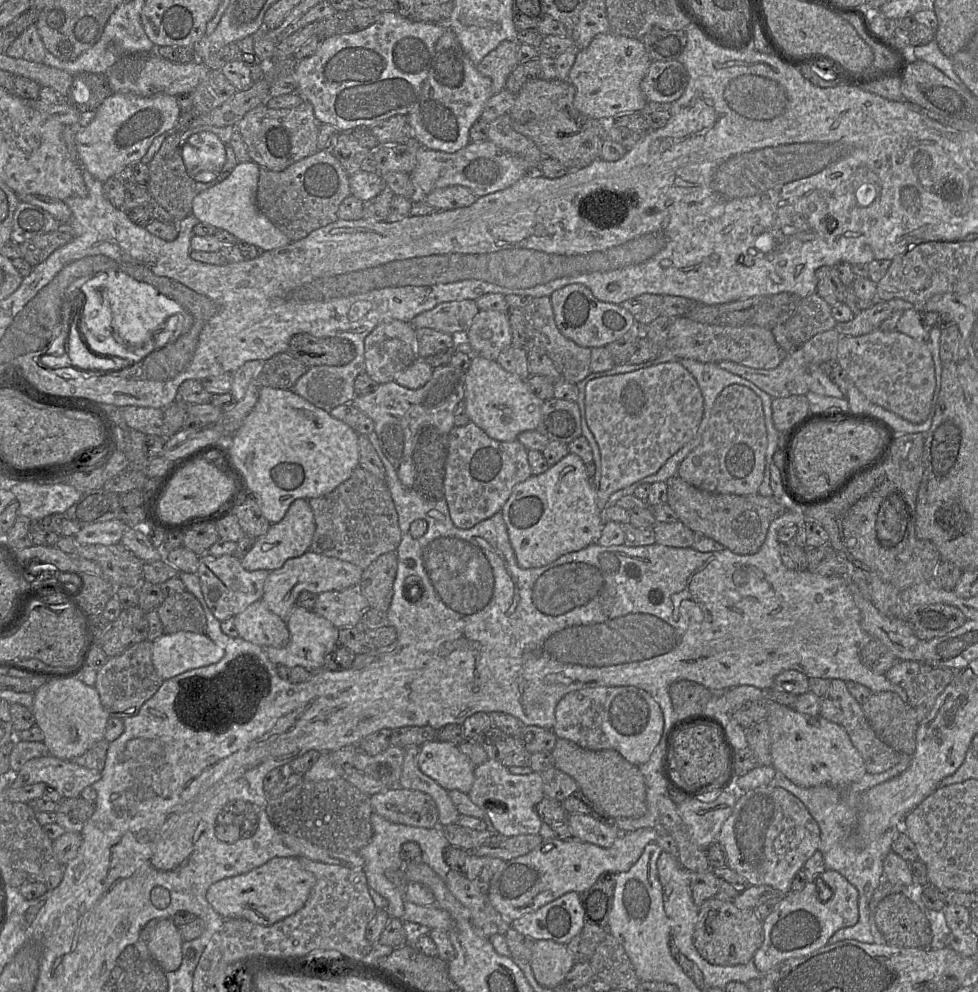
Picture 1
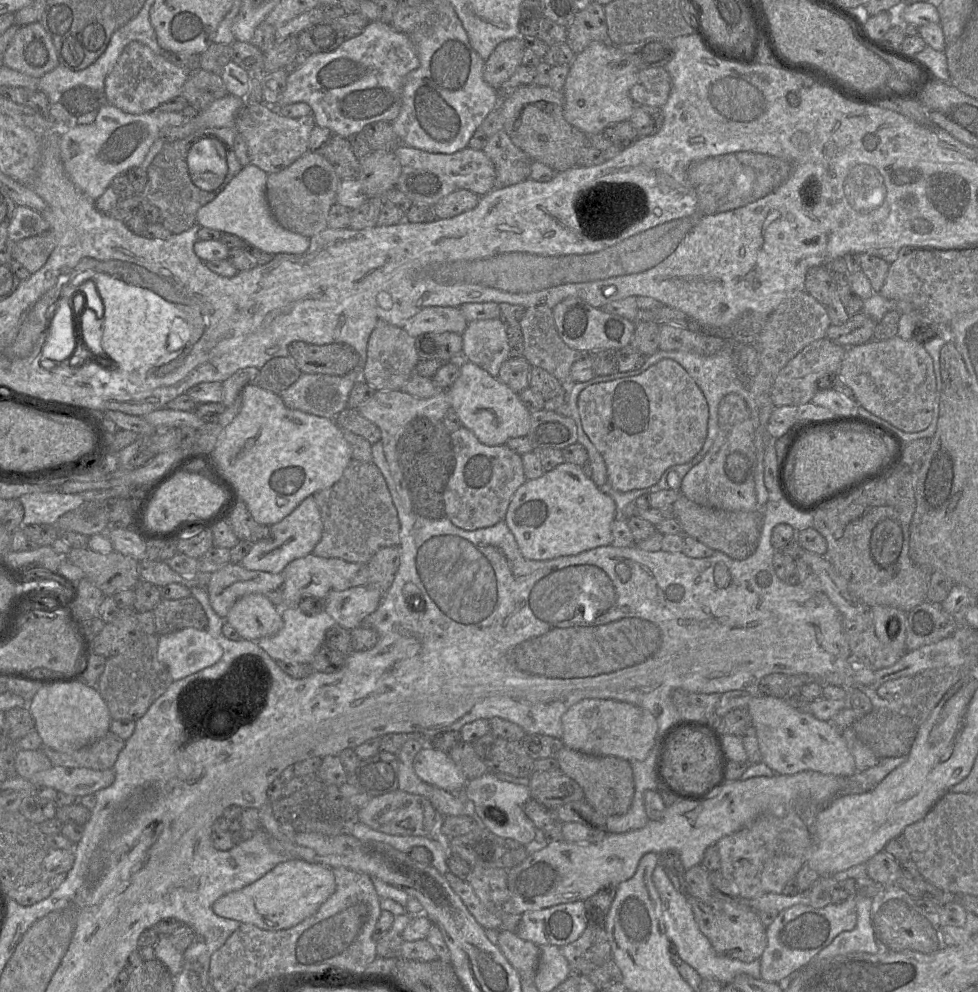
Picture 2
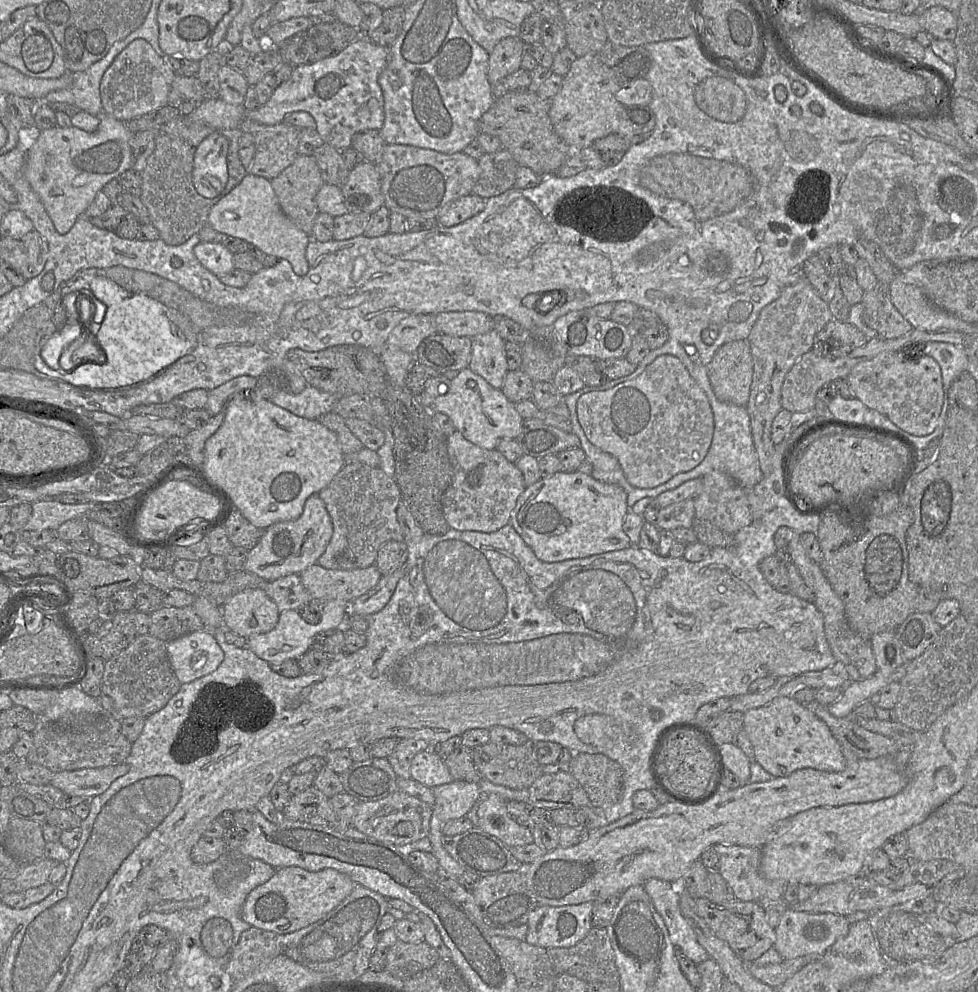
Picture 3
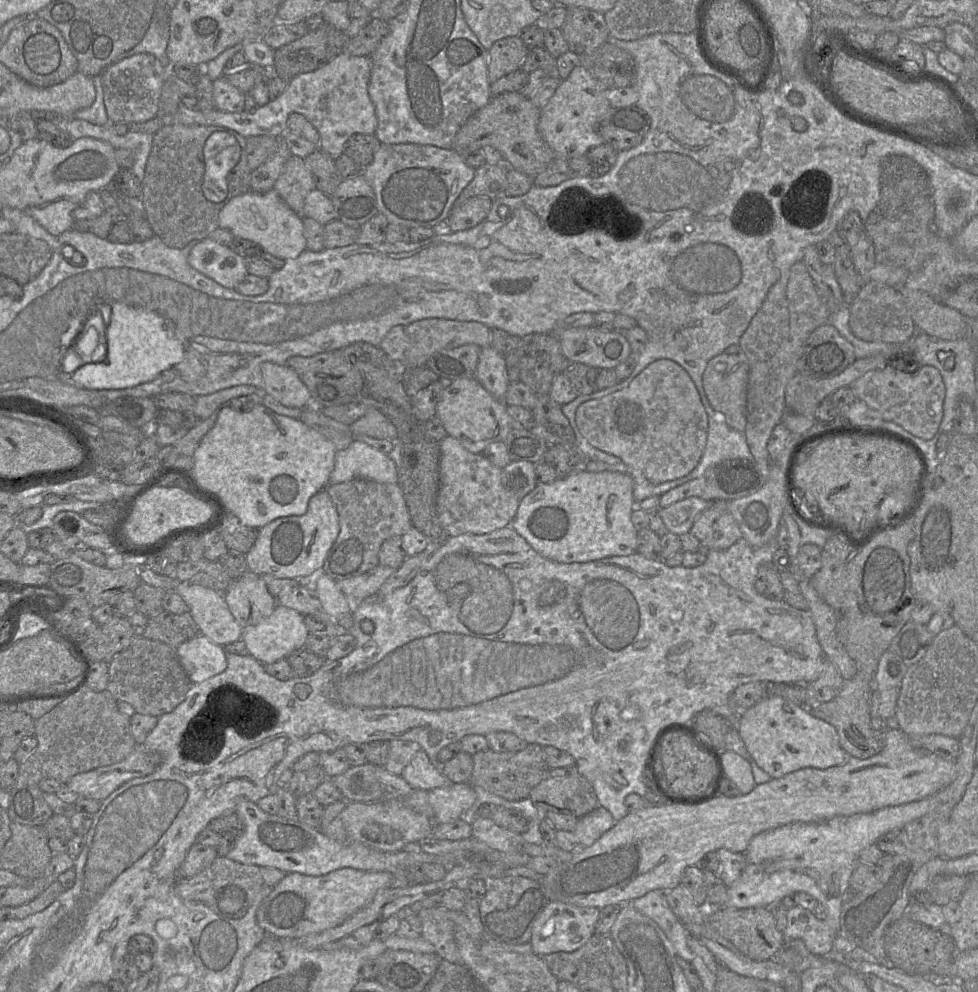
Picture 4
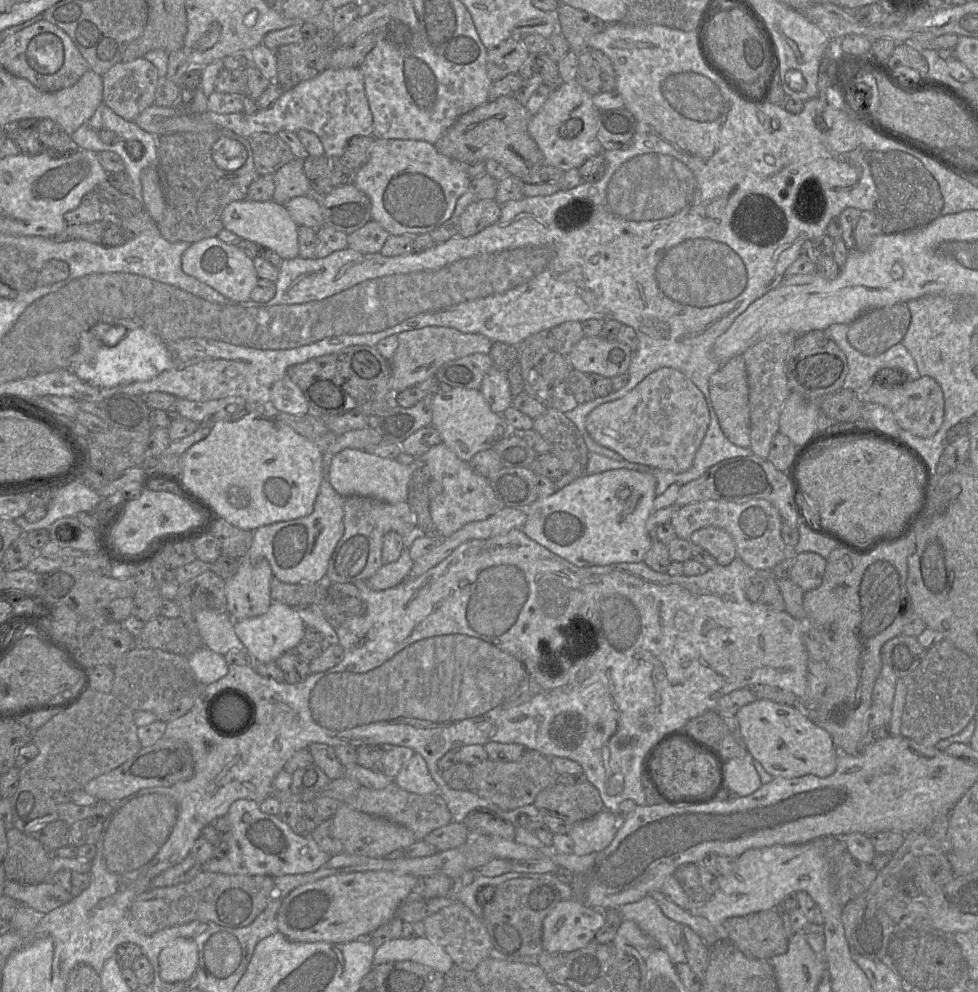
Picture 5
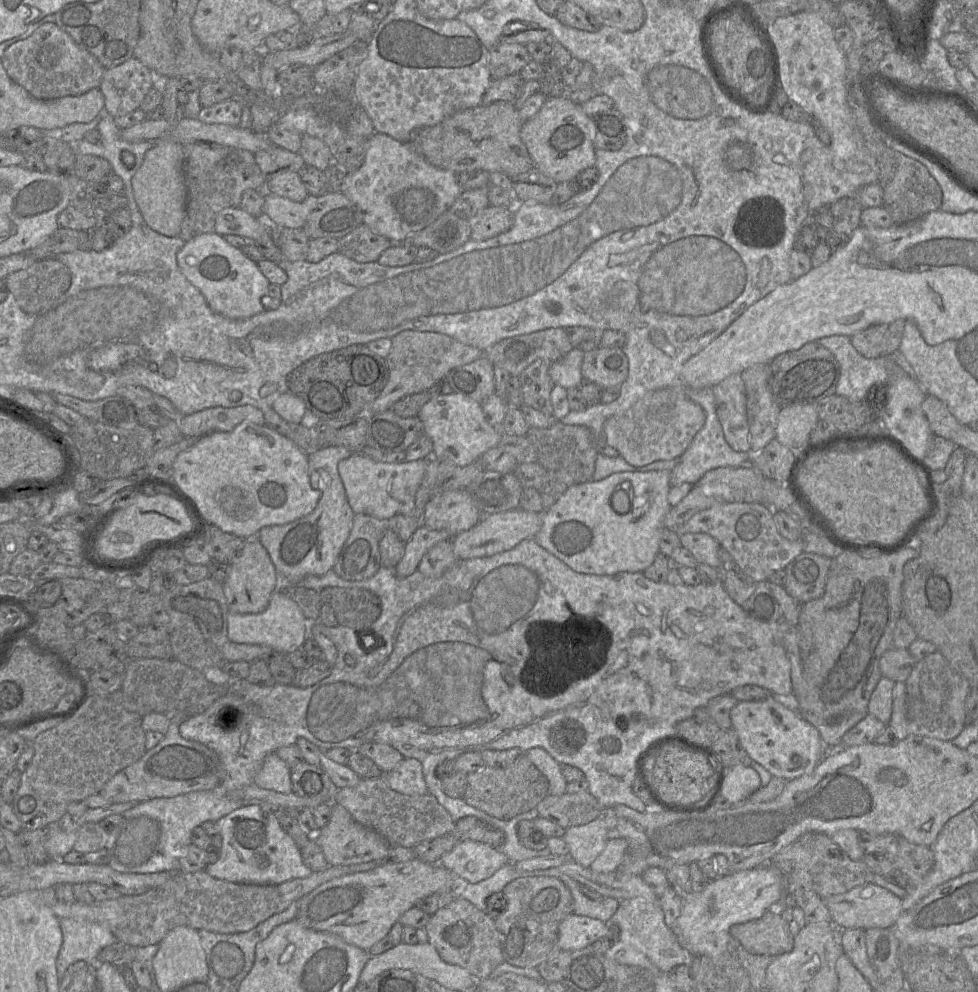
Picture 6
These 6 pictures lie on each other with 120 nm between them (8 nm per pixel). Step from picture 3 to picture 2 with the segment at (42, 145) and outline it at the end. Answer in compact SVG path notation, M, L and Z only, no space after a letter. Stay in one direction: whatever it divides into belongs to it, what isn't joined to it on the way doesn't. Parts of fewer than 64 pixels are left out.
M104 103L93 123L72 125L61 135L60 154L65 172L80 191L91 200L96 200L110 186L115 176L141 166L163 128L181 125L185 120L187 118L181 112L152 110L129 114Z

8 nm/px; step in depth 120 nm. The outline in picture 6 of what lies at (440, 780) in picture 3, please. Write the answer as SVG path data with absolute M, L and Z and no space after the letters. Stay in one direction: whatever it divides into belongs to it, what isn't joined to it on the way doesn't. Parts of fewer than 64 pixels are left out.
M404 758L393 770L384 773L390 788L405 795L424 795L429 793L423 774L423 766L415 758Z

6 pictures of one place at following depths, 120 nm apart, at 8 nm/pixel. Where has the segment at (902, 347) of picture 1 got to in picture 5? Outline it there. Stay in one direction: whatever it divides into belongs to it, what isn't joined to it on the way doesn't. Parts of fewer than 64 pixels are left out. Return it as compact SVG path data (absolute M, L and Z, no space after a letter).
M921 376L903 385L888 388L880 387L878 382L872 383L860 395L864 403L876 403L889 409L897 424L905 431L922 438L933 436L944 420L944 394L940 385L930 376Z

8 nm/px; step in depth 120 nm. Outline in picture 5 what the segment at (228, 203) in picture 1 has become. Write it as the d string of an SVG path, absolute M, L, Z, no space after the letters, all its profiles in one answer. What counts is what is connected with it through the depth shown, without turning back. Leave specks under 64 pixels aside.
M244 199L227 205L222 214L224 229L234 232L243 239L262 244L283 259L299 257L298 227L284 204L274 200L265 202Z

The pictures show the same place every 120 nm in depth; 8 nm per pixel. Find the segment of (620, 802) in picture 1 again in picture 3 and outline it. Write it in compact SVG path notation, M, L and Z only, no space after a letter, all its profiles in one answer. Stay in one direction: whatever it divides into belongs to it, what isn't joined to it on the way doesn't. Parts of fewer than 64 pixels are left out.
M573 753L569 772L587 793L591 806L606 809L620 800L624 770L606 755Z

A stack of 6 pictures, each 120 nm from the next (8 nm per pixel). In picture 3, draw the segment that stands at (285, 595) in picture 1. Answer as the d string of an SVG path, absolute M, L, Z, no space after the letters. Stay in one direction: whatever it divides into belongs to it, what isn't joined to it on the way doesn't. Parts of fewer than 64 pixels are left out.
M315 563L300 572L302 584L313 600L351 603L379 582L382 574L375 565L348 570L326 569Z

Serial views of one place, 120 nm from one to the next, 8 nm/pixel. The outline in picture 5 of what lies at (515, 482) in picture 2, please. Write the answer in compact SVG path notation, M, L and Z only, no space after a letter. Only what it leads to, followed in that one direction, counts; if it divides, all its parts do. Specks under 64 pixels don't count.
M442 442L416 459L420 459L429 472L430 512L440 539L450 537L465 525L485 520L504 508L489 479L473 471L468 462L459 459Z

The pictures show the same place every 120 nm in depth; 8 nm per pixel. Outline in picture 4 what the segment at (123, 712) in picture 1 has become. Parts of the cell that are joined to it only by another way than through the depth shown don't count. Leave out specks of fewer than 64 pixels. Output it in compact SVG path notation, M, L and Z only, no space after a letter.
M135 637L132 643L123 651L116 654L108 663L109 677L107 691L117 701L129 703L136 713L159 717L173 711L183 702L193 683L182 667L176 649L157 640L146 637Z

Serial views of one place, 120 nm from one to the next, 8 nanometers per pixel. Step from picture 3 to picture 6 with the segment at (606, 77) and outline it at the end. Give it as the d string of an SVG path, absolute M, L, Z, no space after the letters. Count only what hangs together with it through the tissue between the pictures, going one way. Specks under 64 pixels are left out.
M566 96L546 99L541 109L524 122L520 136L533 160L534 168L557 184L576 181L580 172L596 164L592 117L584 113L581 105L573 103Z

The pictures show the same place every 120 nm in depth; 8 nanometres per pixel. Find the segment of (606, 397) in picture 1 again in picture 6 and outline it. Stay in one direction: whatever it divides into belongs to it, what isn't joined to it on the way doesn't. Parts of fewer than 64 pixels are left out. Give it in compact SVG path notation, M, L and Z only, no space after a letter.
M662 388L645 394L621 415L608 418L603 425L606 442L632 466L642 467L658 460L679 458L705 423L706 415L700 405L690 400L683 390Z

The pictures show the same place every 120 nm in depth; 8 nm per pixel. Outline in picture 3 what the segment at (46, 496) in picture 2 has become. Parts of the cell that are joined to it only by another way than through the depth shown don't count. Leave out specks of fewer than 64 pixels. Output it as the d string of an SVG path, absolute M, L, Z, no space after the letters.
M41 499L31 505L32 514L23 531L44 529L56 531L67 520L75 517L88 517L92 504L64 504L54 499Z

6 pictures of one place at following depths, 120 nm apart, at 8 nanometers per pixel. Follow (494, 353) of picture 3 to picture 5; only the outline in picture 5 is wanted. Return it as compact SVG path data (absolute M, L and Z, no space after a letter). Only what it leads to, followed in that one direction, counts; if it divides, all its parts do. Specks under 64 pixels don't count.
M492 366L484 376L480 392L492 412L501 415L512 406L513 395L507 378L507 372Z

